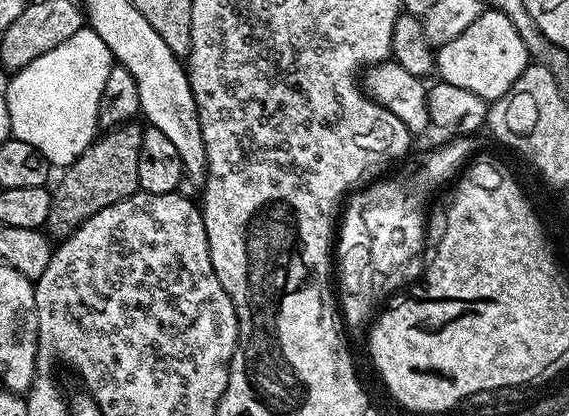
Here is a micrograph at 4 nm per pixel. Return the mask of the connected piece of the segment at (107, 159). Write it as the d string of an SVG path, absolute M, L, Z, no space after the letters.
M132 121L124 123L122 127L104 130L62 172L63 180L51 191L49 217L45 224L46 234L52 240L62 241L69 238L93 213L101 213L101 209L128 199L140 190L139 150L144 128L137 124L138 122Z

